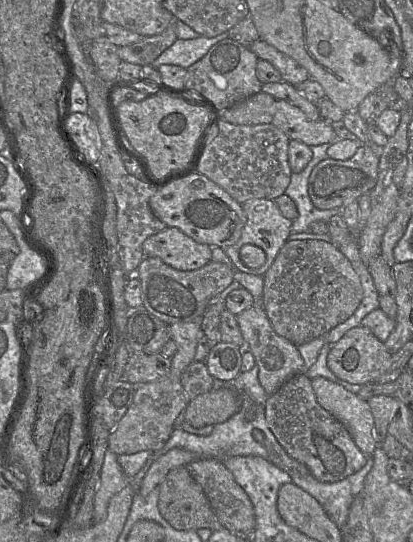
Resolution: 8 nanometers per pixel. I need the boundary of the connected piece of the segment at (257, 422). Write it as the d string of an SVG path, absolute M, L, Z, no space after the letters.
M241 395L240 410L225 422L214 425L212 433L208 436L198 436L189 434L181 429L173 429L164 446L160 450L152 452L148 461L139 472L132 478L129 478L129 483L134 488L134 493L138 491L138 487L152 462L173 448L190 451L198 457L213 457L217 459L238 455L259 456L271 462L287 474L292 470L296 470L304 476L309 470L304 464L289 456L277 441L266 422L264 406L256 405L246 395Z

